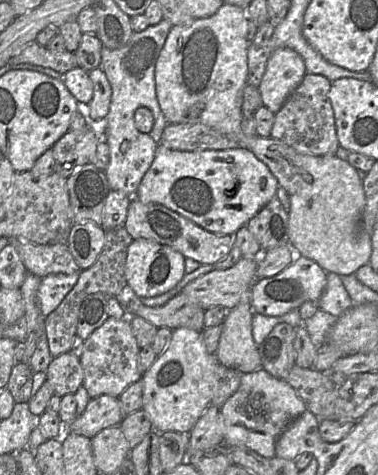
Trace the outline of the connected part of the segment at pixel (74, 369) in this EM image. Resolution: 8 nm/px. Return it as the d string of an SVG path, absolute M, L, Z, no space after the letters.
M70 352L53 357L46 370L46 377L54 393L60 397L75 394L84 379L80 358Z

